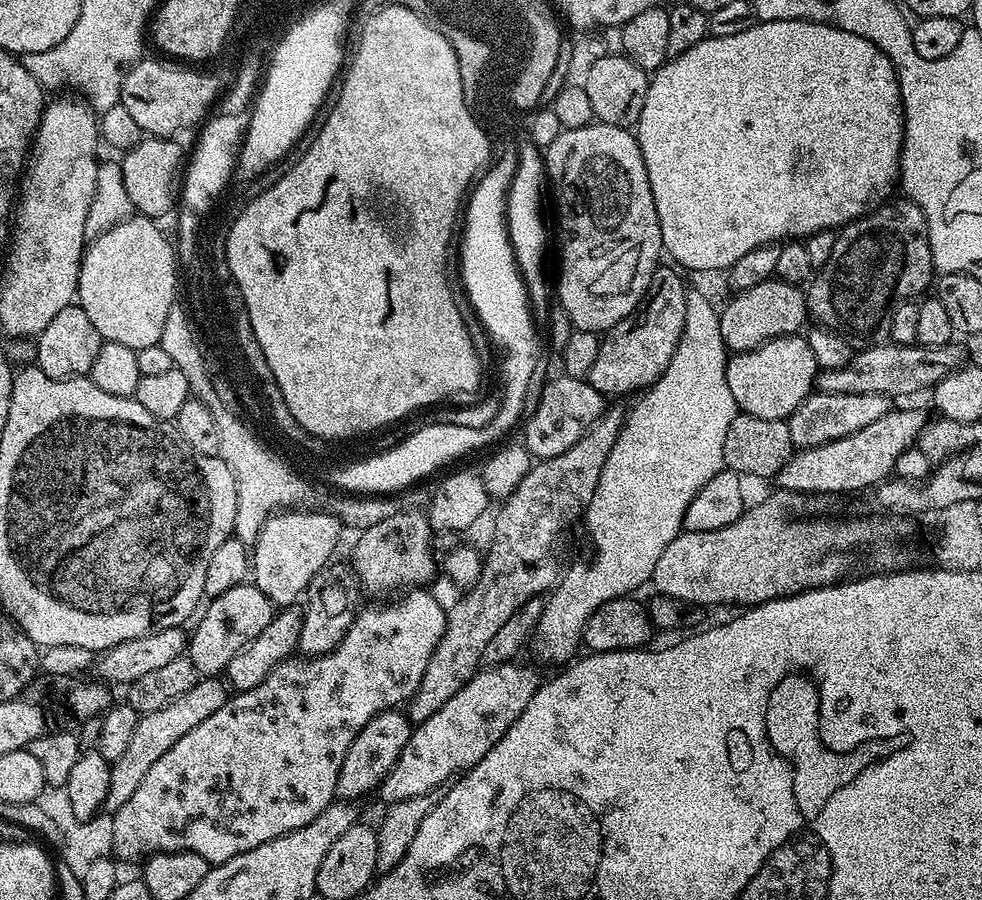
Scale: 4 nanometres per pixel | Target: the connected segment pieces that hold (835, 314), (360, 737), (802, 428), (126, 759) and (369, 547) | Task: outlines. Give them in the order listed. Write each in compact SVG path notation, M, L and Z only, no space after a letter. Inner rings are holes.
M889 199L871 209L860 219L853 220L851 224L845 224L843 228L839 229L834 242L834 250L830 254L826 266L815 273L814 279L806 288L811 319L817 325L839 332L849 341L861 340L859 343L864 346L879 341L883 337L880 336L883 332L885 335L890 324L892 296L900 296L896 298L919 297L924 294L919 294L919 292L924 292L927 288L929 291L934 280L932 247L928 241L928 223L924 212L913 200L896 199Z
M389 710L378 713L366 726L362 726L354 742L346 750L346 758L342 758L342 766L338 770L338 786L336 795L341 801L356 802L359 796L364 796L368 791L375 789L387 778L394 762L402 754L406 742L412 737L413 721L400 710Z
M813 391L787 419L790 438L797 449L817 448L826 442L846 438L870 426L870 422L878 422L882 414L893 411L893 408L893 401L882 394L826 394Z
M200 678L194 686L190 686L190 690L186 690L186 694L178 694L178 698L170 702L170 706L143 713L136 721L134 738L130 742L130 747L126 749L126 754L111 761L110 786L104 799L103 811L114 814L119 808L126 806L126 802L130 802L134 795L134 790L138 790L142 778L146 778L150 766L154 766L154 762L158 762L158 758L162 758L162 754L166 754L166 750L170 750L170 746L178 742L178 738L190 734L190 730L194 730L198 722L206 722L206 718L210 718L214 710L222 710L229 695L229 685L223 679Z
M397 510L390 518L382 518L382 522L363 529L357 536L360 537L352 548L350 564L359 580L359 587L365 593L399 593L401 590L428 586L436 572L438 576L438 560L432 557L434 533L423 511Z

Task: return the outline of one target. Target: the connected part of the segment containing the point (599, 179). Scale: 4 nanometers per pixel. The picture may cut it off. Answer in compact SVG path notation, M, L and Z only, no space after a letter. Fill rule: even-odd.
M593 122L581 128L563 129L558 134L558 138L554 138L554 142L550 142L550 146L543 153L543 158L546 165L546 176L550 181L550 192L551 195L552 192L556 195L556 212L560 215L560 298L558 298L558 304L565 308L573 329L603 334L618 322L622 322L622 318L626 318L639 306L640 300L650 286L652 276L661 263L660 256L662 257L664 252L662 230L658 222L658 214L654 206L654 194L650 190L650 182L646 174L640 144L629 129Z

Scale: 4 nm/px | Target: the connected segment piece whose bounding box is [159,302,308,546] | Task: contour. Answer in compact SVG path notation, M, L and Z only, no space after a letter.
M177 302L172 305L170 314L166 314L166 326L162 326L160 345L166 354L170 354L172 367L186 374L188 391L195 399L200 400L214 414L218 421L218 434L222 438L219 457L230 466L236 483L236 513L232 531L235 539L243 544L255 545L262 526L268 517L281 511L300 506L308 496L307 479L303 475L292 476L284 465L280 464L281 458L271 453L270 448L264 445L263 439L251 432L253 429L241 417L235 416L226 405L220 401L212 380L208 377L208 368L204 365L204 352L196 341L197 329L186 311L185 305Z

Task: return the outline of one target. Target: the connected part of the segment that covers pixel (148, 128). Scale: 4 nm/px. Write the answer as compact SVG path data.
M141 58L129 68L120 87L119 104L126 106L126 111L138 121L141 133L148 136L172 138L183 128L195 129L221 99L219 78L208 72L199 72L196 69L199 67L185 66L168 58L148 59Z

